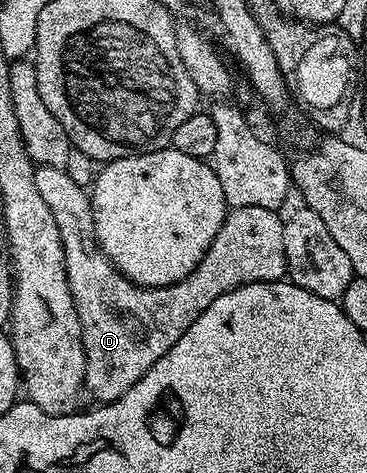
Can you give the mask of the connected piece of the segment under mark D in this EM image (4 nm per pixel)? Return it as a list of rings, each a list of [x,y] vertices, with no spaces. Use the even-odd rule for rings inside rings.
[[[40,165],[35,168],[34,178],[36,179],[36,191],[40,191],[40,199],[44,199],[44,203],[48,203],[48,211],[52,211],[52,219],[56,219],[56,227],[60,231],[60,243],[63,247],[64,253],[64,267],[66,268],[66,275],[68,277],[68,287],[72,299],[76,303],[76,311],[80,319],[80,327],[82,328],[82,346],[84,347],[84,355],[86,356],[86,388],[85,392],[90,393],[98,403],[105,403],[108,401],[115,401],[120,399],[120,395],[124,395],[124,391],[128,391],[128,387],[136,384],[140,378],[143,377],[148,370],[156,363],[156,359],[160,359],[165,353],[170,350],[176,343],[176,339],[180,339],[180,335],[184,335],[184,331],[188,331],[188,327],[192,327],[192,323],[196,323],[196,319],[200,319],[200,315],[204,311],[208,311],[208,307],[212,307],[212,303],[216,303],[216,299],[220,299],[220,295],[224,295],[228,291],[232,291],[241,285],[248,283],[256,283],[257,281],[280,281],[287,276],[286,271],[286,256],[284,255],[284,231],[282,230],[284,221],[275,210],[265,209],[260,206],[240,206],[238,208],[231,208],[227,212],[226,217],[222,221],[220,231],[216,231],[216,239],[212,239],[212,243],[208,247],[208,251],[204,255],[204,259],[200,259],[200,263],[194,268],[190,274],[182,281],[177,281],[171,285],[164,287],[144,287],[136,284],[135,281],[128,280],[123,273],[120,272],[110,262],[102,250],[98,248],[94,239],[94,216],[92,215],[92,207],[90,206],[90,193],[80,183],[75,183],[72,180],[72,175],[66,173],[65,168],[57,169],[51,165]]]

